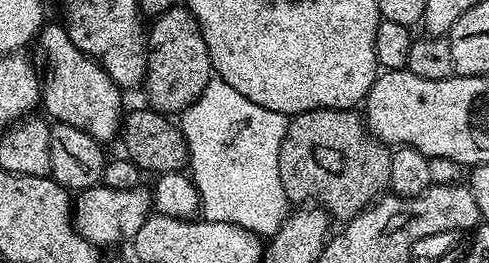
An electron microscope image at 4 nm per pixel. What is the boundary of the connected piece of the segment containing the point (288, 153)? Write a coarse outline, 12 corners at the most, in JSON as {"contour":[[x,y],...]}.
{"contour":[[357,110],[287,122],[291,204],[349,221],[389,188],[387,144]]}

